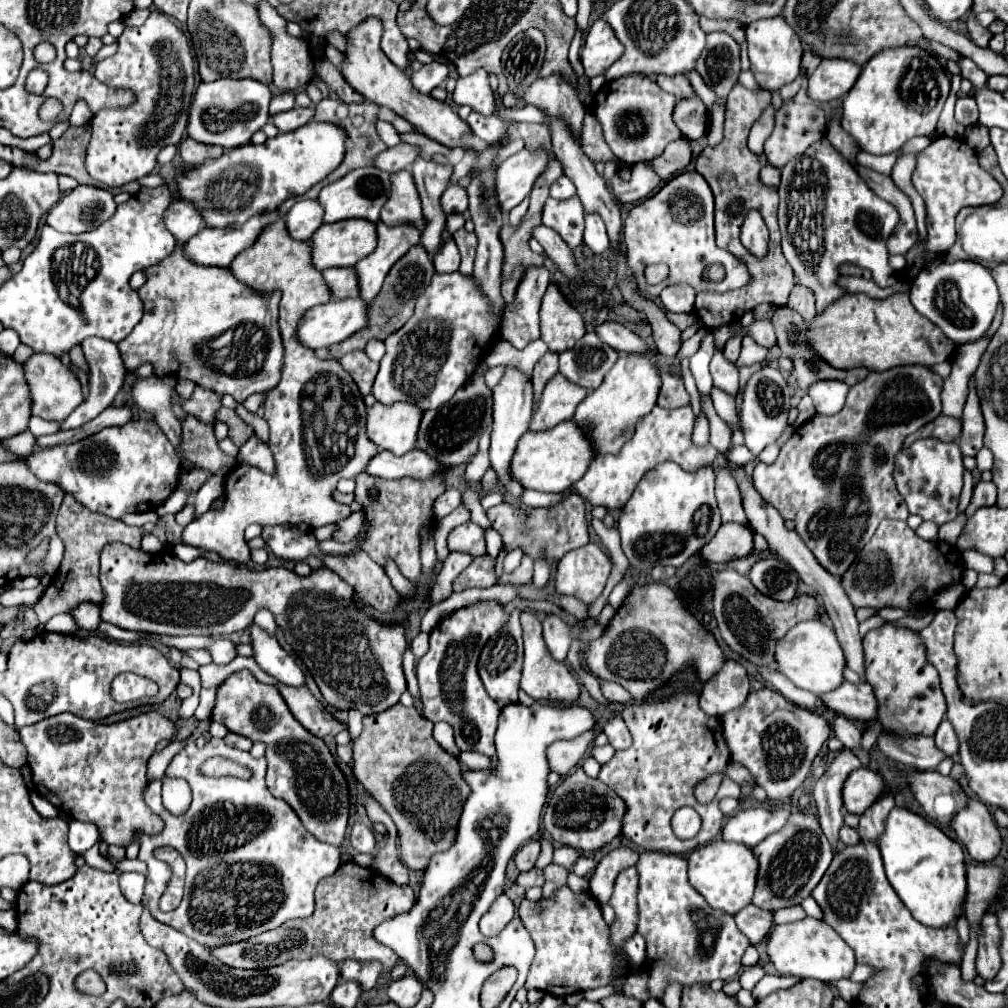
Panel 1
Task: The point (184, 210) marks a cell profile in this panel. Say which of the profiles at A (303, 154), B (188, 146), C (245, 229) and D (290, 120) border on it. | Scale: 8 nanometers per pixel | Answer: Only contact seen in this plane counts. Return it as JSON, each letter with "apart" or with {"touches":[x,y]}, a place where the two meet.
{"A":{"touches":[197,209]},"B":"apart","C":{"touches":[195,234]},"D":"apart"}

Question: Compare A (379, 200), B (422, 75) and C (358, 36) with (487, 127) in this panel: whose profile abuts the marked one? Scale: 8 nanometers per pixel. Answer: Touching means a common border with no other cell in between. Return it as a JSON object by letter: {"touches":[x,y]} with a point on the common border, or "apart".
{"A":"apart","B":"apart","C":{"touches":[467,126]}}

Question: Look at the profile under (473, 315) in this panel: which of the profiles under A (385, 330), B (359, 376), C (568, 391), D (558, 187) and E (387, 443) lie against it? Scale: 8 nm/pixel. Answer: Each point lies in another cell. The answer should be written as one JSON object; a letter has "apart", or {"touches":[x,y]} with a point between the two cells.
{"A":{"touches":[413,310]},"B":{"touches":[375,377]},"C":"apart","D":"apart","E":{"touches":[401,401]}}

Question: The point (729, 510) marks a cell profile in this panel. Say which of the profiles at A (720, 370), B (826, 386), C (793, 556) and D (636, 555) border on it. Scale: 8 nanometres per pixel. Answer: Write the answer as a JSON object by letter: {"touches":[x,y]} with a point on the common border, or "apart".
{"A":"apart","B":"apart","C":{"touches":[740,495]},"D":{"touches":[715,497]}}

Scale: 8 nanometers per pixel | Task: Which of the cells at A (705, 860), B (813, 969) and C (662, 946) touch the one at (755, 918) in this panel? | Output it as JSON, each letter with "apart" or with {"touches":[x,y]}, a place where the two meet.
{"A":{"touches":[742,909]},"B":{"touches":[770,930]},"C":{"touches":[741,931]}}

